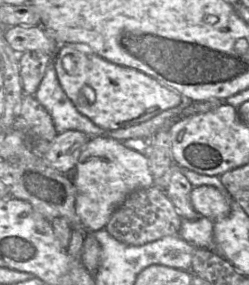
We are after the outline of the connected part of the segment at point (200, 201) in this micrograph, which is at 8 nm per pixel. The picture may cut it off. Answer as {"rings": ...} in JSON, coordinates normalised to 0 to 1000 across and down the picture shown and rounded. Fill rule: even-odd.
{"rings":[[[807,649],[775,656],[763,698],[783,740],[811,761],[884,772],[924,747],[924,712],[863,656]]]}

